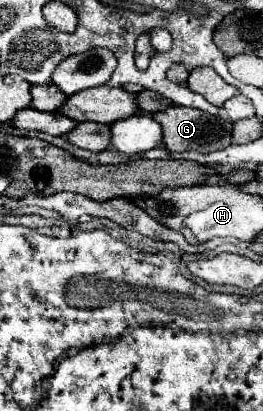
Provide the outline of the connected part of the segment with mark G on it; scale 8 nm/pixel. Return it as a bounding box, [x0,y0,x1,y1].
[152,105,232,153]

